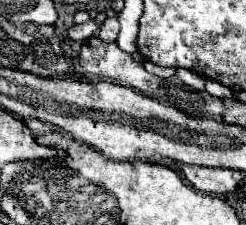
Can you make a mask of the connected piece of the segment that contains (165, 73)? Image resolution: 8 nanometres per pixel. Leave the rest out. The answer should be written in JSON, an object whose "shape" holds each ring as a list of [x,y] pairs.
{"shape":[[[144,61],[144,67],[150,71],[150,73],[154,73],[154,75],[158,75],[161,79],[170,79],[172,76],[176,74],[176,68],[169,67],[164,68],[160,67],[160,65],[154,65],[154,63],[150,63],[150,61]]]}

